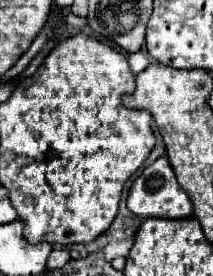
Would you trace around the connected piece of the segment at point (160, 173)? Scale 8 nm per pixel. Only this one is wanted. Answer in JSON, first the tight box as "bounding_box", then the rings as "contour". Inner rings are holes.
{"bounding_box":[128,157,192,219],"contour":[[[166,157],[156,159],[150,167],[142,171],[142,175],[134,181],[130,193],[128,193],[128,209],[138,215],[140,219],[150,219],[150,217],[162,217],[162,219],[188,219],[192,217],[192,201],[188,193],[178,185],[176,175],[172,171],[172,165],[168,163]]]}

